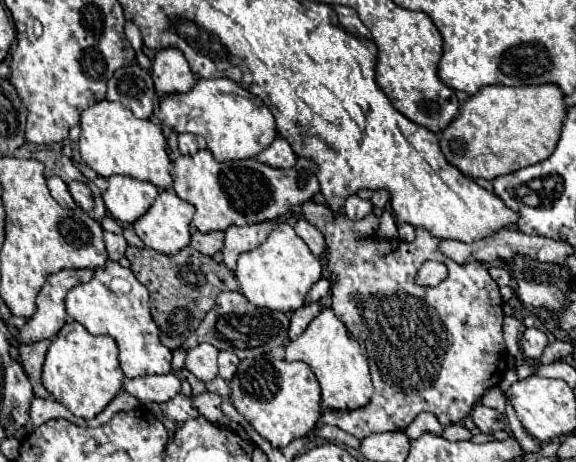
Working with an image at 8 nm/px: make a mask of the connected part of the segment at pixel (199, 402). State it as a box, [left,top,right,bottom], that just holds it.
[192,391,230,427]

